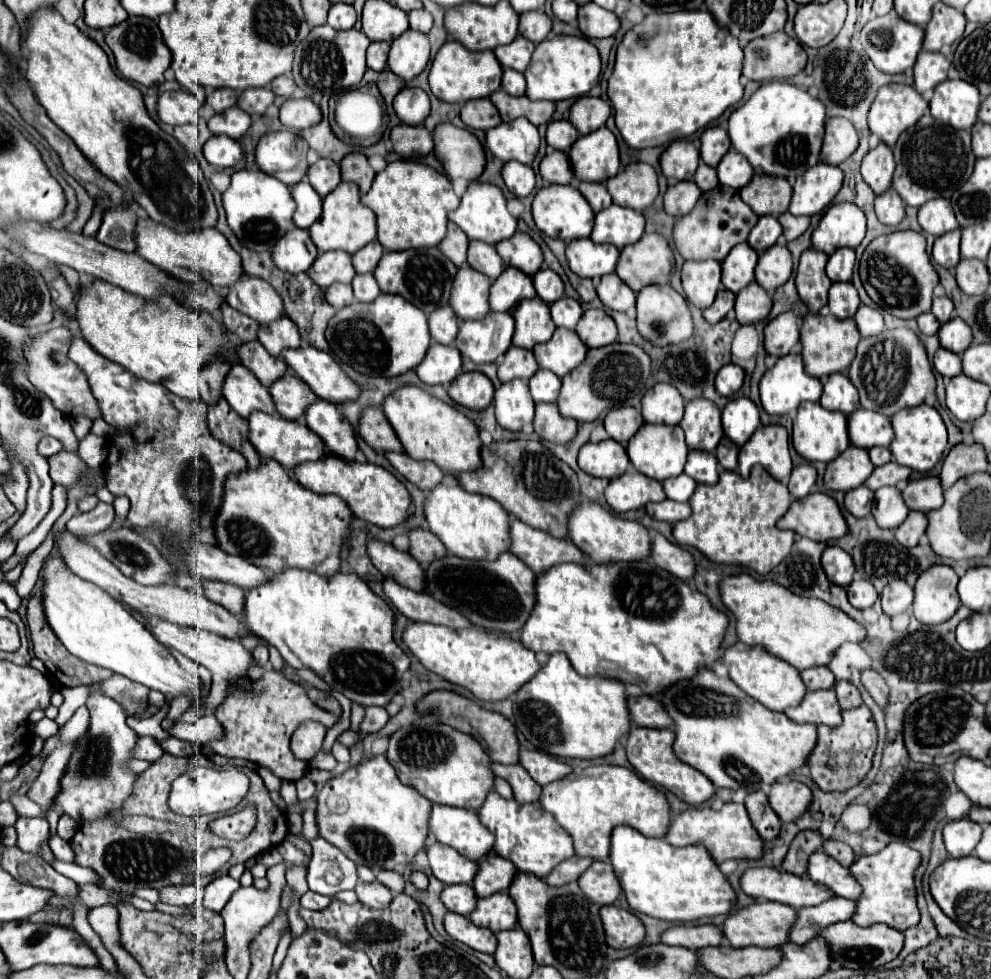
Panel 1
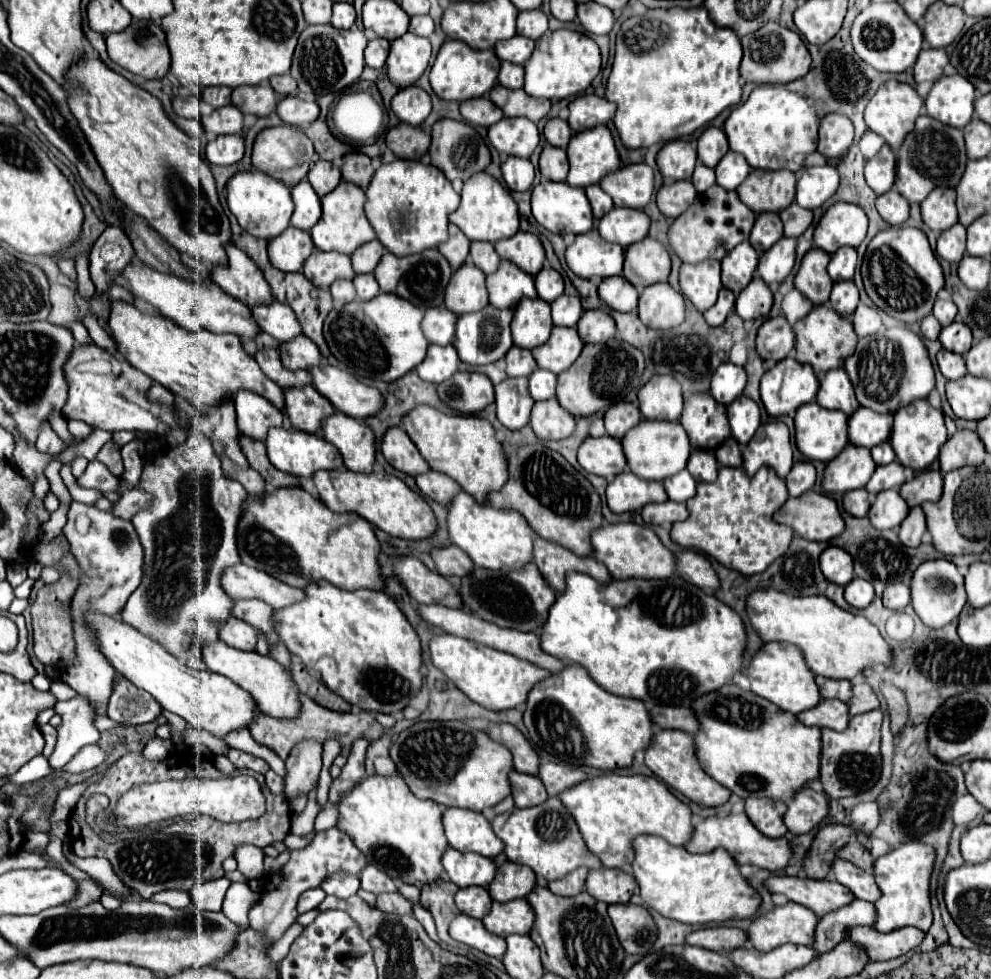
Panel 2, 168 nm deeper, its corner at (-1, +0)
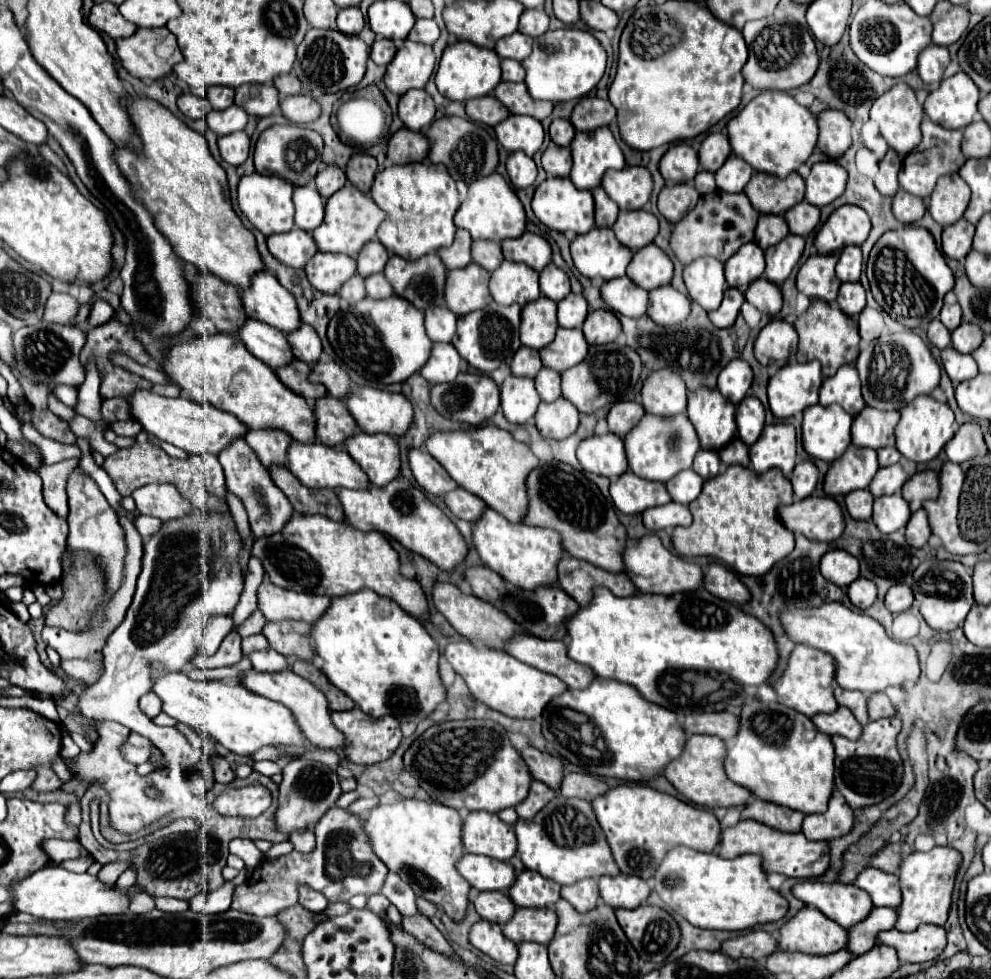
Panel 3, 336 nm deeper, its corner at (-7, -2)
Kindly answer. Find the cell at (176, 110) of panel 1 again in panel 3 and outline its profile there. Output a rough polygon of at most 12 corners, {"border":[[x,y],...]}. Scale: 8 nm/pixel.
{"border":[[185,93],[177,99],[179,111],[203,119],[211,105],[207,99]]}

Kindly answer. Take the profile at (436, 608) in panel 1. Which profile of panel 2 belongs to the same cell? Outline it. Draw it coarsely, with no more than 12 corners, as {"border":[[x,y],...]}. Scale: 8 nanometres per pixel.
{"border":[[443,605],[419,613],[445,633],[507,651],[551,673],[565,663],[541,649],[537,633],[501,629]]}

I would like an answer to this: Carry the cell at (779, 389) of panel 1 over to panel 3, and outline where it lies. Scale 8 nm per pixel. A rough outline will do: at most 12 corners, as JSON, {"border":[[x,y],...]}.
{"border":[[791,361],[767,385],[769,407],[785,419],[819,403],[815,361]]}

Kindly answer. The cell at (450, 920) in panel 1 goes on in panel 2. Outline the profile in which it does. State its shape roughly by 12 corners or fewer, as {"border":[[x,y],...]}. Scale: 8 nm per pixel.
{"border":[[455,917],[455,941],[501,959],[503,937],[489,933],[479,919]]}

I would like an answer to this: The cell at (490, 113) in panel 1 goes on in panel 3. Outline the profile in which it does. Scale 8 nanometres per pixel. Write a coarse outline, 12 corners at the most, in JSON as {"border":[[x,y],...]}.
{"border":[[493,95],[465,103],[471,121],[497,125],[509,117]]}

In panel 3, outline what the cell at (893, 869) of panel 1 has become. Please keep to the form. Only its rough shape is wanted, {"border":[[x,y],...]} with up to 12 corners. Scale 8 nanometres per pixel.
{"border":[[961,855],[903,857],[897,931],[945,925]]}

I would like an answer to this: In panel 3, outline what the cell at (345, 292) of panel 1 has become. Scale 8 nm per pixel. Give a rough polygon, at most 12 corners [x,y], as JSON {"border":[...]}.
{"border":[[355,273],[339,289],[349,305],[365,297],[363,277]]}

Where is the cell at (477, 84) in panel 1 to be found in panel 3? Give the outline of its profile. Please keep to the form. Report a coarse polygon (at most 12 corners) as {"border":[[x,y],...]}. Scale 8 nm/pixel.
{"border":[[457,41],[443,51],[437,89],[451,101],[489,95],[501,81],[491,49]]}

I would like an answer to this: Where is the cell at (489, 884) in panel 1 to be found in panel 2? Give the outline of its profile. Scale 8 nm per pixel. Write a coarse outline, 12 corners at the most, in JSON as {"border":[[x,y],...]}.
{"border":[[507,861],[487,889],[495,901],[527,897],[537,877]]}

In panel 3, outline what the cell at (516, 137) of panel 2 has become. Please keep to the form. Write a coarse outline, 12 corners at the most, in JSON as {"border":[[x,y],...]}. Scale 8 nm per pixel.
{"border":[[511,115],[495,127],[497,141],[529,157],[543,145],[533,117]]}

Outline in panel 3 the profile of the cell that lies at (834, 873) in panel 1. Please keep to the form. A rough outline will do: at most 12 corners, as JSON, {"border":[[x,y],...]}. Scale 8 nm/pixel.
{"border":[[867,867],[855,885],[875,907],[897,907],[897,875]]}

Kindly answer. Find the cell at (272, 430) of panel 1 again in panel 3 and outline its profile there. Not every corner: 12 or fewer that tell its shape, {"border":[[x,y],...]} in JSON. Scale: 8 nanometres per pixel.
{"border":[[291,441],[287,469],[313,489],[365,489],[353,457]]}

